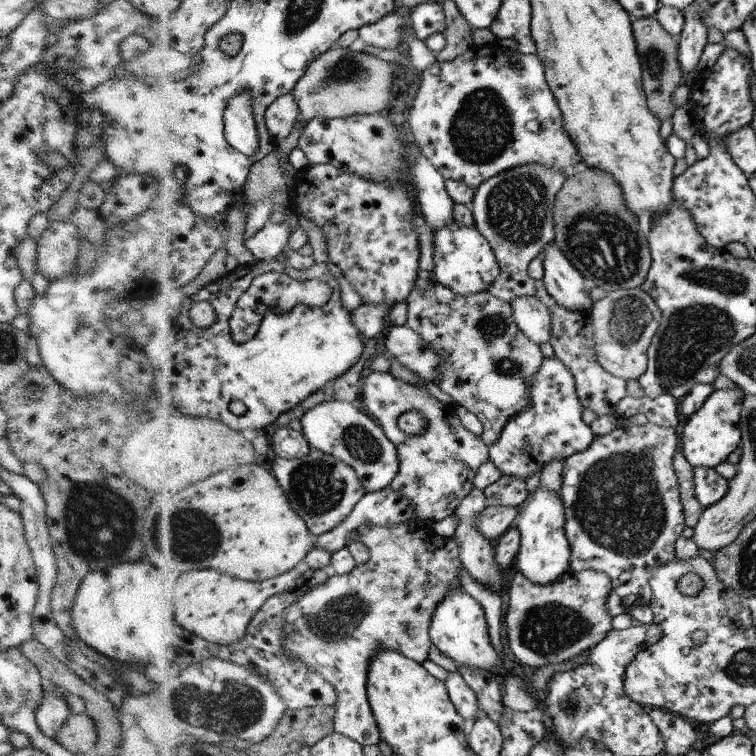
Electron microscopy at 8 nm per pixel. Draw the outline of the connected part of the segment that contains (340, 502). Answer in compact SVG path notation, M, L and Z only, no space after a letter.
M313 448L308 456L302 458L289 459L278 456L272 467L280 484L287 490L296 514L307 519L312 534L317 538L343 525L368 493L360 475L352 466L317 448Z

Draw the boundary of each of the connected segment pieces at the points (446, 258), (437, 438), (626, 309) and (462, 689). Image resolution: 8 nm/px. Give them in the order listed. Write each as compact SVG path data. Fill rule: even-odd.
M454 222L435 230L435 281L460 296L472 296L491 289L502 271L494 248L475 226L468 228Z
M370 371L364 379L363 395L360 403L366 411L377 419L380 426L384 427L384 432L392 442L399 447L401 469L397 473L396 480L392 483L392 488L404 494L416 508L416 516L419 519L427 519L433 524L442 521L443 518L453 514L456 509L466 500L468 494L475 486L475 477L478 476L479 469L484 462L488 462L490 457L490 447L484 442L481 436L472 434L466 430L460 422L460 418L454 418L454 414L446 408L446 405L438 401L426 387L414 386L401 379L396 378L390 371L379 372ZM410 410L417 410L426 418L426 428L422 434L408 434L400 426L404 414Z
M640 287L612 291L595 302L589 312L595 339L595 352L599 362L611 375L625 381L637 381L646 370L646 350L662 324L663 311L655 299Z
M460 673L449 674L446 679L447 691L451 701L455 703L464 720L477 720L482 714L478 695L468 686L466 679Z

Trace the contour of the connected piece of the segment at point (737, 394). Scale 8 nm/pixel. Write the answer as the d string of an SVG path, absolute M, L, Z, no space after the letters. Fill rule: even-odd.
M716 390L700 407L696 414L683 420L683 454L688 462L696 466L715 468L728 460L730 454L742 444L742 410L745 404L744 390Z

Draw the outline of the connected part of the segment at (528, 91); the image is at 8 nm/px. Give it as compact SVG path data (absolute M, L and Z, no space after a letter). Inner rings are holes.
M489 45L478 48L471 46L464 54L460 54L454 60L446 60L446 62L434 62L430 68L422 71L420 87L414 95L413 106L409 112L408 122L410 132L414 134L414 145L418 148L418 152L422 153L436 167L436 170L443 174L447 180L462 181L468 188L478 189L484 182L490 181L491 178L498 177L499 174L507 173L508 170L514 170L516 166L526 166L531 164L540 164L552 168L552 170L561 170L565 172L566 168L582 162L578 158L579 147L572 142L572 136L568 134L565 127L562 111L558 110L558 104L552 96L550 84L546 82L547 76L544 76L544 62L538 54L522 54L515 52L504 56L504 52L490 53Z

